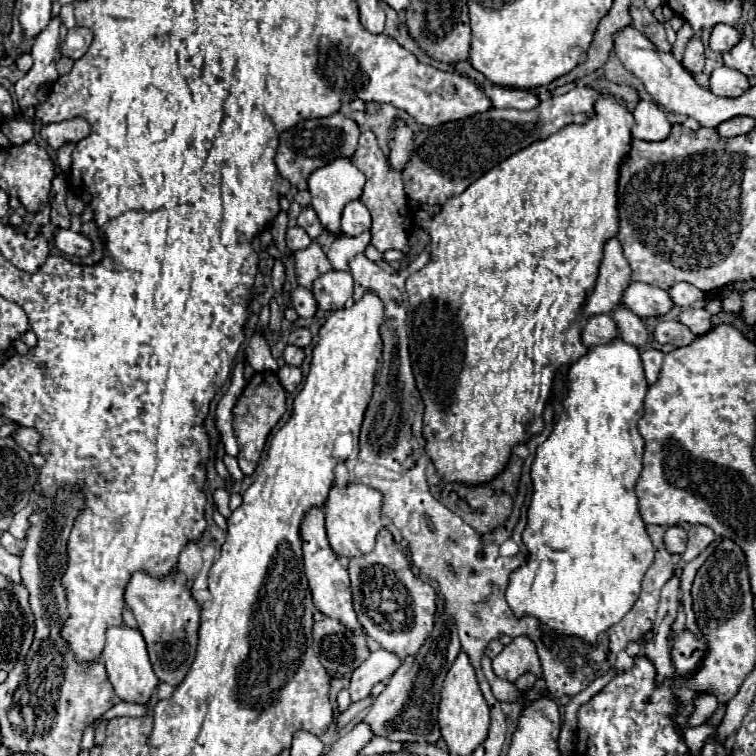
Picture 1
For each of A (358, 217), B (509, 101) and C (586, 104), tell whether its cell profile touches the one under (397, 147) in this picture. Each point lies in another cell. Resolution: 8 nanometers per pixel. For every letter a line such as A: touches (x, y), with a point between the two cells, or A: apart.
A: apart
B: apart
C: touches (411, 153)

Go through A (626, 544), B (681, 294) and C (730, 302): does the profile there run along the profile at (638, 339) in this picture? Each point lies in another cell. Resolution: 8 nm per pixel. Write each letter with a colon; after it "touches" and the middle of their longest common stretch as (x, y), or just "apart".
A: touches (629, 343)
B: apart
C: apart

